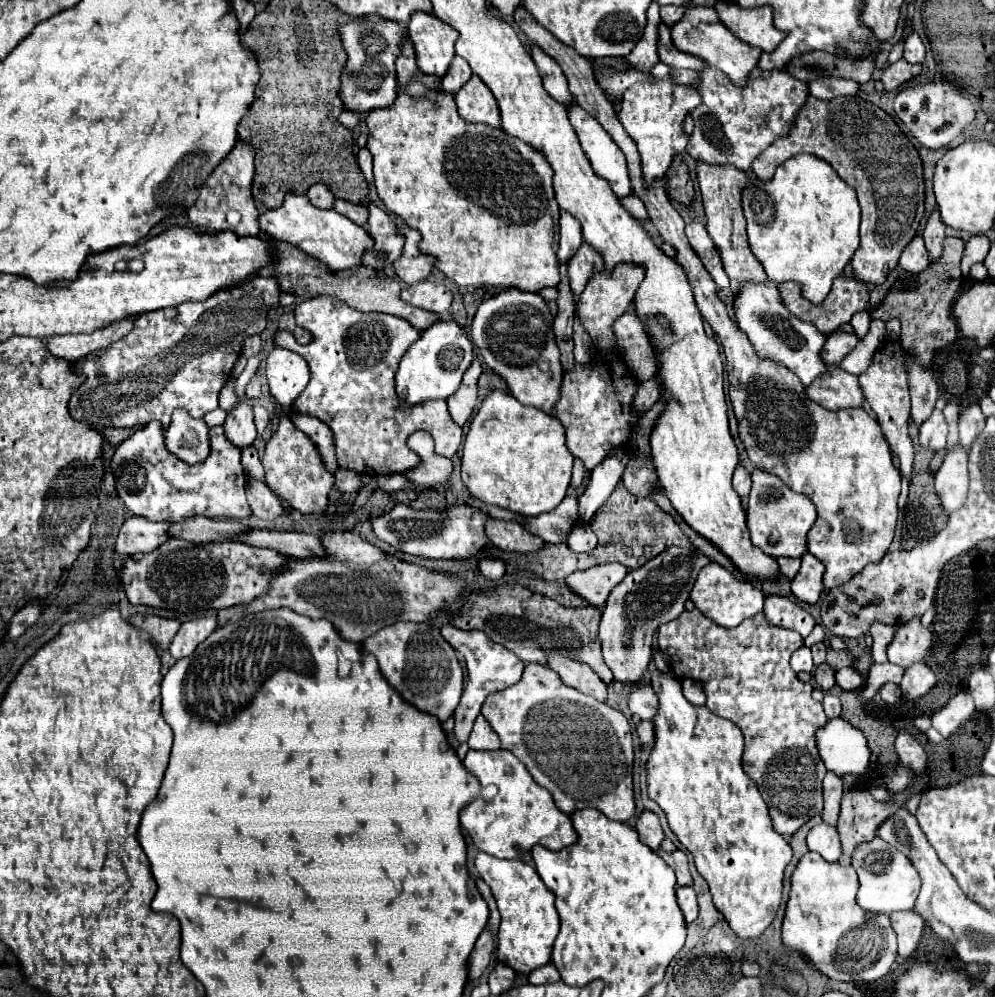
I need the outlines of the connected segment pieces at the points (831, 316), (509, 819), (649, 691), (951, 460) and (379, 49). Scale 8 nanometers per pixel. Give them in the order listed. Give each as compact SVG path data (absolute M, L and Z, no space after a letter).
M840 275L834 285L832 285L832 291L828 293L826 301L820 303L820 305L812 305L808 299L802 297L800 293L800 287L798 285L778 285L780 293L782 293L782 299L786 303L786 307L794 313L794 316L798 317L803 321L810 322L816 326L816 329L824 335L830 335L832 331L836 331L840 325L848 323L852 319L854 313L858 311L864 311L868 307L868 297L870 297L870 287L864 285L862 281L856 281L856 277L844 277Z
M468 751L464 767L478 779L482 787L496 785L498 793L492 799L478 797L460 811L460 823L470 833L474 845L494 857L516 859L530 851L534 845L544 845L550 851L560 851L578 841L578 833L572 827L570 817L564 817L556 809L552 795L536 785L528 769L512 753L498 751Z
M638 685L630 693L630 711L640 719L652 721L652 717L656 715L656 709L658 709L658 697L650 685Z
M956 445L948 451L942 469L936 473L936 493L948 511L956 511L966 501L968 489L968 449Z
M380 21L368 27L344 25L344 29L340 29L340 35L348 55L348 61L340 75L340 99L344 103L344 109L352 113L366 113L392 105L398 87L394 73L396 49L400 49L400 41L404 39L406 29L394 21Z

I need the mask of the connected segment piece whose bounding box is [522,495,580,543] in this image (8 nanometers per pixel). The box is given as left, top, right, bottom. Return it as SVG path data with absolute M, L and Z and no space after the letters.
M568 495L554 511L540 517L524 517L522 525L528 533L540 537L546 543L566 543L572 529L580 523L578 497Z

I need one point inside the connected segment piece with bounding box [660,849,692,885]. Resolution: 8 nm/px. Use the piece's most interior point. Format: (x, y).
(677, 860)

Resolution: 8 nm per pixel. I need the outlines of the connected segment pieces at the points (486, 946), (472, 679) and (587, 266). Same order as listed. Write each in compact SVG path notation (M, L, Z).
M486 927L480 933L480 937L476 941L476 947L470 955L470 967L468 967L468 971L470 971L468 977L470 979L478 979L486 971L486 967L492 959L492 953L494 953L494 935L492 935L490 927Z
M466 633L466 641L462 647L462 655L466 657L466 669L468 669L468 683L464 689L464 695L460 699L460 705L454 711L454 737L458 743L466 743L468 735L472 731L474 719L480 715L480 707L484 703L484 699L508 685L514 685L516 681L520 681L522 671L524 671L524 663L510 653L506 647L494 643L492 639L484 637L484 633Z
M582 243L576 255L568 261L568 277L570 277L570 287L574 295L580 295L584 291L584 285L590 281L592 273L604 269L604 259L596 249L588 243Z

